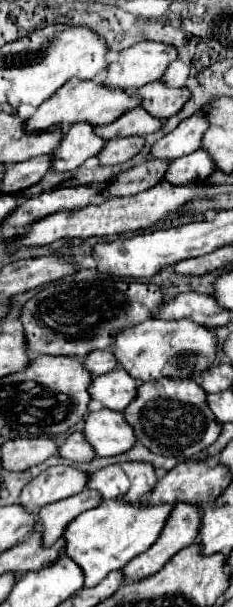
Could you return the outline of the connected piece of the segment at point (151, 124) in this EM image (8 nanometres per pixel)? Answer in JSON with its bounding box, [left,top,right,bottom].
[94,107,162,141]

